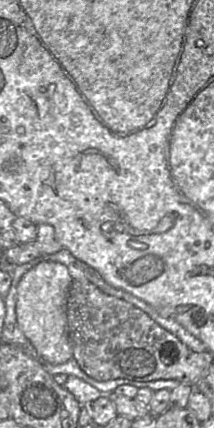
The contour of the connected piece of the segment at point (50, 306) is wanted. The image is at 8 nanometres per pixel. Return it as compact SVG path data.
M44 261L27 271L17 286L18 326L38 354L52 365L66 363L73 357L67 322L67 300L72 281L65 265Z

